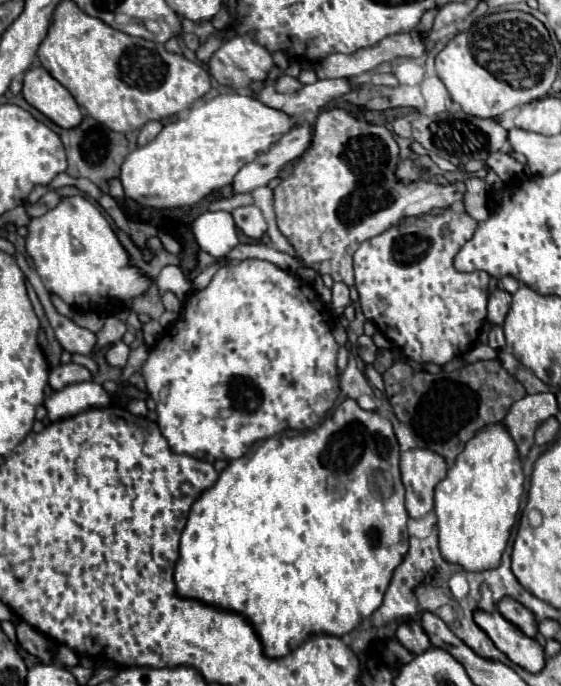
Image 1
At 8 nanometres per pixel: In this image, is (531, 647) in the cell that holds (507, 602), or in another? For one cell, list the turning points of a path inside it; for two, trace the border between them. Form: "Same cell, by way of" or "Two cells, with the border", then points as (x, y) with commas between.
Two cells, with the border (496, 609), (510, 623), (518, 627), (524, 635), (537, 637)

